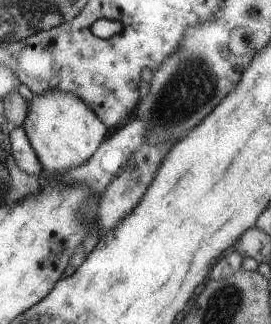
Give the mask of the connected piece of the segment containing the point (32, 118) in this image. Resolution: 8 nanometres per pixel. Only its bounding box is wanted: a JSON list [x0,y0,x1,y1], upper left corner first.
[24,89,112,176]

